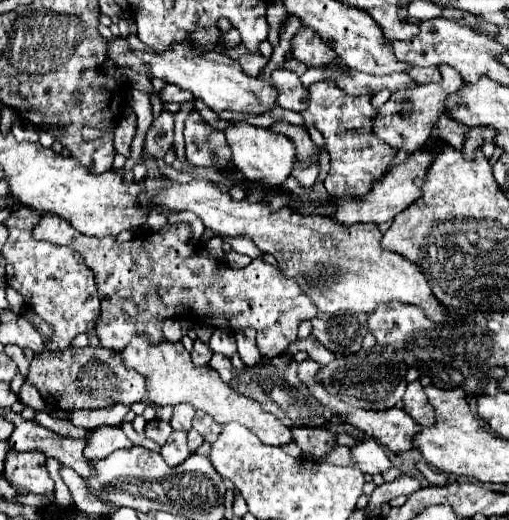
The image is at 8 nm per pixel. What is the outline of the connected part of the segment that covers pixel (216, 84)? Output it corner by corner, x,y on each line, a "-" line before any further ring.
292,16
288,18
285,31
279,36
279,44
273,48
271,56
275,57
272,61
269,61
269,64
272,65
266,67
262,81
256,79
256,77
244,75
240,71
240,65
236,61
232,61
228,55
220,53
220,51
208,51
208,53
194,55
192,49
188,49
188,45
172,45
164,53
152,53
152,59
148,57
150,75
158,77
166,83
178,85
180,89
190,91
196,99
204,101
216,113
220,113
224,109
238,111
238,113
264,113
264,111
272,109
274,101
276,101
276,91
272,89
272,83
270,83
270,72
282,66
282,60
291,48
291,39
300,26
301,23
298,18

